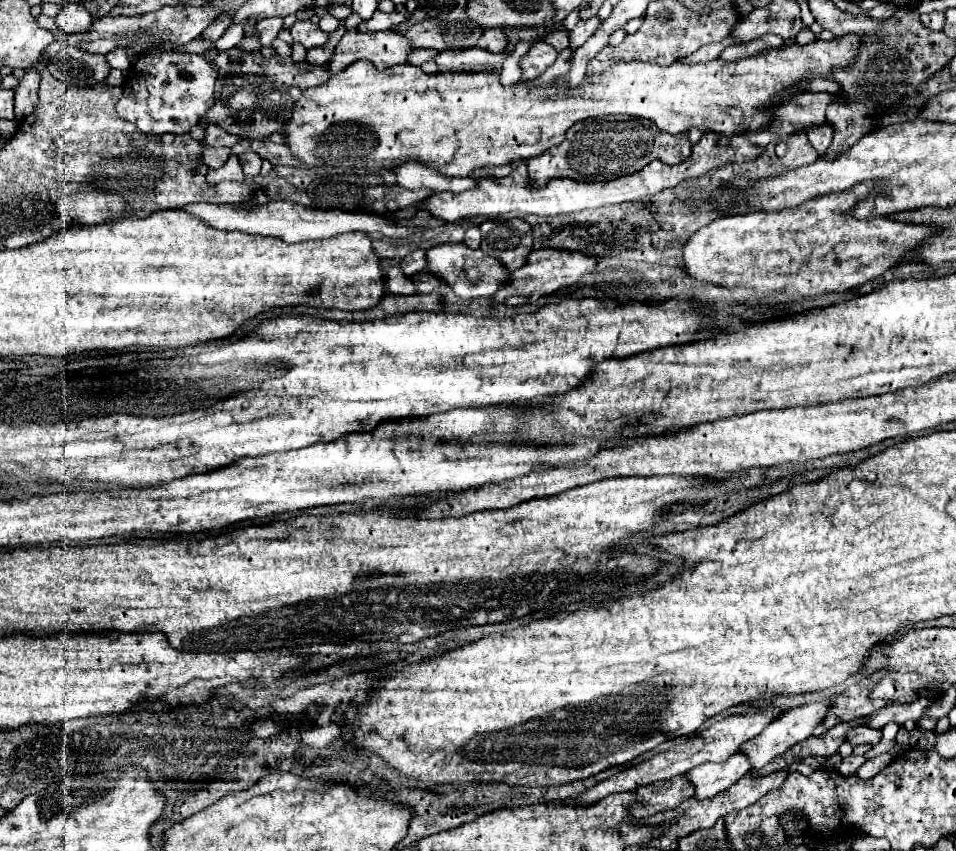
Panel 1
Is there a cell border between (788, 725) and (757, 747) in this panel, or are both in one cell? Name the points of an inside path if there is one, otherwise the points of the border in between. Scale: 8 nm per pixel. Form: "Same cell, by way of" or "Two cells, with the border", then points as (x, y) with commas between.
Same cell, by way of (771, 737)

